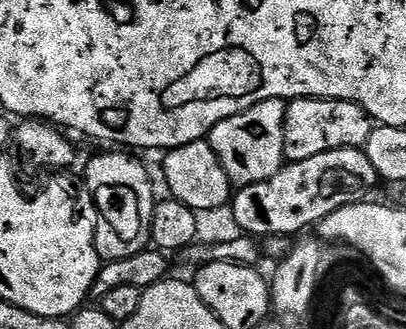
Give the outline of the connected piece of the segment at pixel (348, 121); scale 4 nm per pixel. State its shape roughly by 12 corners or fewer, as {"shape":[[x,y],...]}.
{"shape":[[296,98],[286,162],[365,147],[375,123],[351,102]]}

